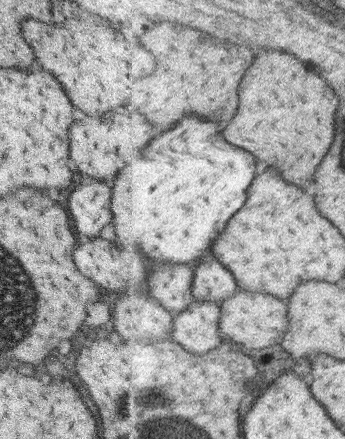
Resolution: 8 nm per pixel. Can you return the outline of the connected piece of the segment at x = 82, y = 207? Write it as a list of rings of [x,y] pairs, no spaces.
[[[92,181],[78,185],[70,195],[70,213],[76,221],[76,229],[86,237],[98,237],[100,231],[112,221],[110,191],[106,183]]]

